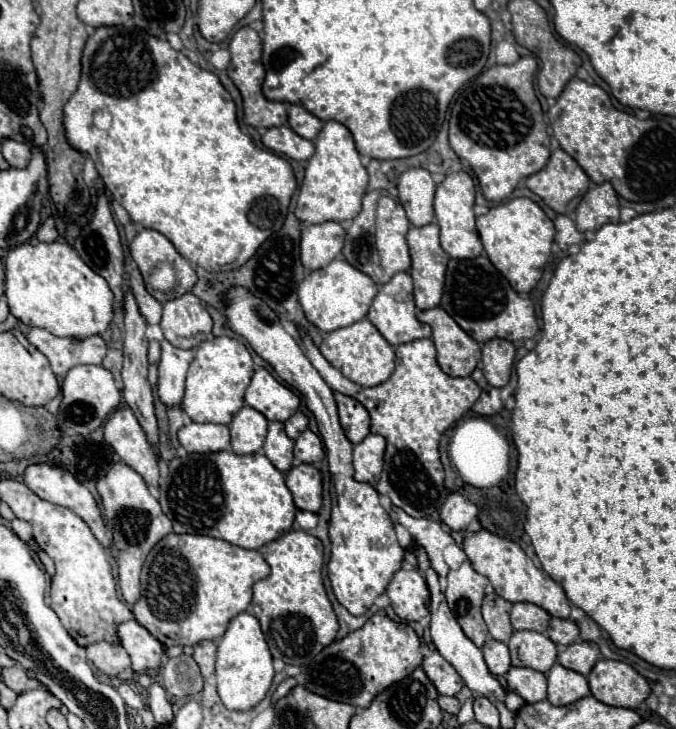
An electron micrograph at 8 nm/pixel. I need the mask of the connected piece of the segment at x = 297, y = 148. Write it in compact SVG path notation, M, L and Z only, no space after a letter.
M287 124L277 126L277 128L269 128L263 134L263 144L269 150L273 150L277 154L285 154L287 158L293 158L293 160L299 160L299 162L309 160L313 156L313 152L315 152L313 142L307 140L307 138L301 138Z

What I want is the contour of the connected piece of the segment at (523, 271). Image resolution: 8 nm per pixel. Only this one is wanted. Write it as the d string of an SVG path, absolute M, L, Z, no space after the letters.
M511 198L507 202L501 202L501 204L493 206L487 214L477 216L477 232L479 232L479 238L483 242L483 248L489 256L489 260L509 280L513 290L515 292L530 292L533 290L535 284L539 282L541 274L543 274L543 266L549 260L551 244L553 244L555 236L555 226L551 222L551 218L543 212L543 208L529 198Z

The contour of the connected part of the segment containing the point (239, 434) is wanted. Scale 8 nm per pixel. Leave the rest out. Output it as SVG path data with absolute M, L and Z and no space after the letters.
M243 406L231 422L231 448L235 454L257 454L263 448L267 436L267 418L251 408Z

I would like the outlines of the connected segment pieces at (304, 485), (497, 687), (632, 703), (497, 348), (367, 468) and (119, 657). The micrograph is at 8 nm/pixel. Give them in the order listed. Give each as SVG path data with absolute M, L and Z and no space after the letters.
M313 464L293 466L287 472L285 482L299 510L319 512L323 504L323 482L321 482L321 472Z
M421 556L421 568L419 570L425 574L425 580L427 580L429 590L431 590L431 604L429 604L429 610L431 610L431 638L433 638L433 644L439 650L439 654L457 670L457 674L463 678L463 682L473 692L477 692L477 694L493 700L493 702L503 702L511 712L519 712L527 702L515 692L509 692L509 690L505 692L505 688L499 684L499 680L489 672L489 668L483 660L483 652L463 634L461 626L457 624L455 616L451 614L451 610L447 606L447 600L439 590L439 578L433 572L433 568L429 568L429 564L425 564L425 556Z
M599 660L587 680L591 694L609 706L637 708L651 694L649 682L619 660Z
M493 338L483 344L483 374L489 384L501 388L509 382L515 360L515 346L509 340Z
M369 434L363 442L353 448L353 466L355 466L355 480L377 484L383 466L383 452L385 452L385 438L377 434Z
M105 640L87 646L87 660L93 662L109 678L119 676L125 668L129 668L127 652L121 646L113 646Z

